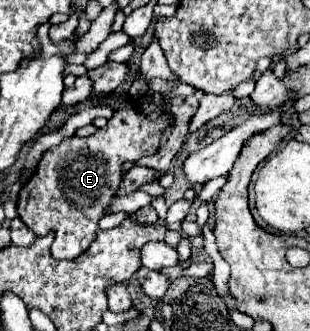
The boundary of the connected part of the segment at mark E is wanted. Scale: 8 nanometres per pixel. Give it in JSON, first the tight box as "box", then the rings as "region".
{"box":[18,99,174,259],"region":[[[128,99],[126,103],[120,105],[118,111],[114,111],[114,115],[108,119],[108,125],[98,129],[94,135],[90,135],[90,137],[72,135],[72,137],[62,139],[62,143],[58,147],[52,147],[42,155],[38,169],[22,185],[22,189],[18,193],[18,217],[38,237],[42,237],[50,231],[56,233],[54,243],[52,243],[52,255],[56,259],[74,259],[90,247],[90,241],[94,241],[96,231],[98,231],[98,219],[104,215],[106,205],[116,195],[116,189],[120,185],[122,163],[124,161],[136,161],[138,157],[154,155],[160,149],[160,137],[162,137],[164,129],[174,123],[174,115],[170,115],[170,119],[164,117],[164,113],[166,113],[164,103],[162,103],[162,113],[156,121],[150,121],[148,117],[144,117],[138,111],[140,111],[138,103]]]}

